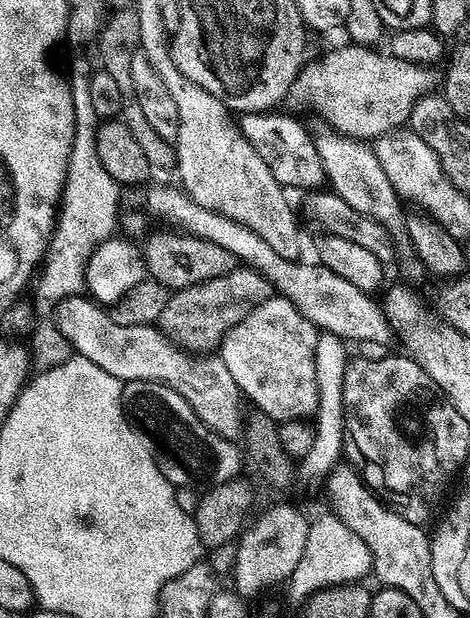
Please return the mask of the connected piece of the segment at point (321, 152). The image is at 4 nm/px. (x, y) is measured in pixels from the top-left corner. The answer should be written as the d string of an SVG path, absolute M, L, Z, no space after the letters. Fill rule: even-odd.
M335 132L324 133L328 134L316 138L316 151L322 160L324 176L330 190L350 204L355 211L377 221L387 231L403 231L406 226L406 213L403 210L405 207L386 177L386 172L382 172L382 164L378 164L375 149L367 141L358 138L346 138Z

